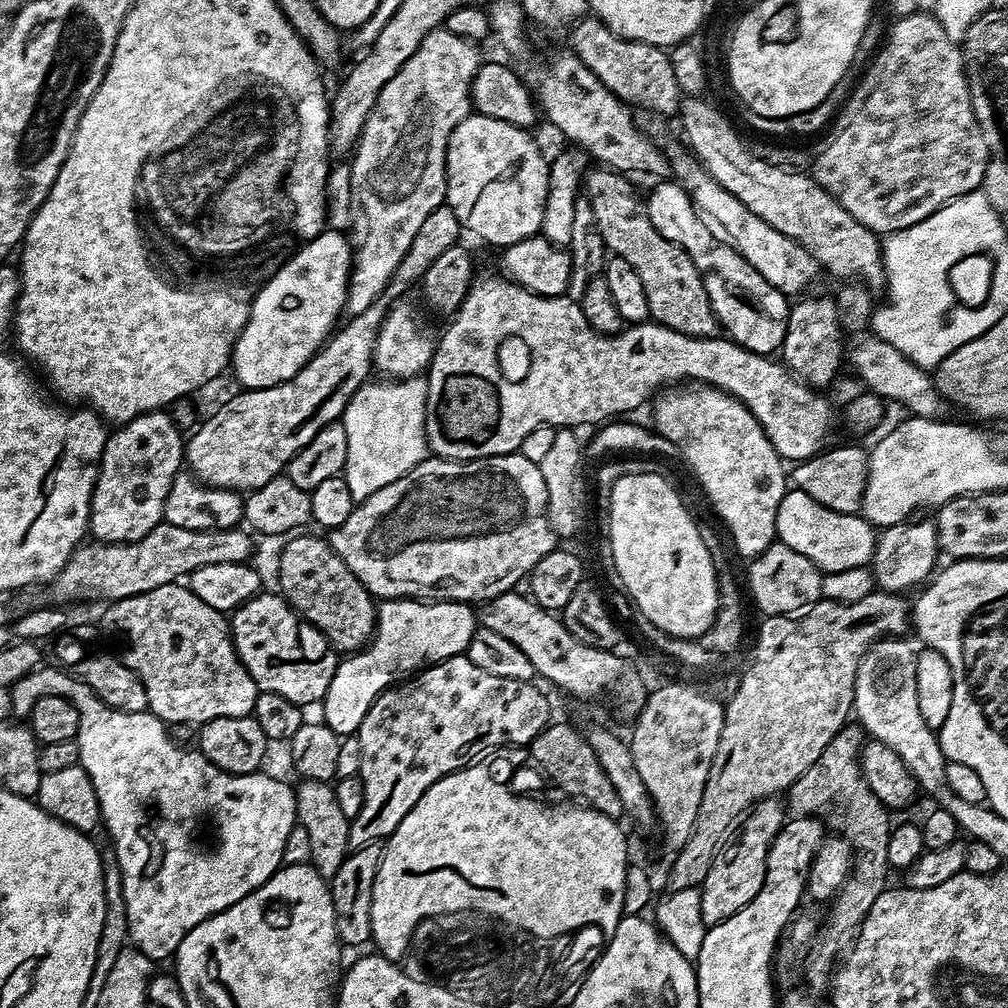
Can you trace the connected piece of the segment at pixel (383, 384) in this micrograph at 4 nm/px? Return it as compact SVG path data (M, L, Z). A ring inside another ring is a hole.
M423 375L407 380L380 378L377 384L365 382L344 407L346 426L346 466L342 473L356 501L370 498L374 490L398 482L402 474L414 470L430 453L426 438L426 394L428 382Z

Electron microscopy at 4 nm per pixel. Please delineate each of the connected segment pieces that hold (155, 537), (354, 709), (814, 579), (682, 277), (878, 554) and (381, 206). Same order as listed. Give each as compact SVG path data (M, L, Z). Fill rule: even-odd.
M162 522L154 526L154 530L146 534L146 538L129 544L85 543L73 552L64 569L51 581L50 588L64 600L80 600L85 597L88 600L115 602L122 598L130 598L134 594L158 590L158 586L177 583L202 566L242 564L251 561L251 538L253 539L240 526L217 528L207 532L182 530L182 526Z
M386 600L376 610L376 630L372 639L360 649L345 655L334 670L334 678L330 678L330 686L326 690L322 707L324 707L323 723L330 725L336 735L343 738L360 731L362 718L366 718L366 710L387 688L401 683L405 678L425 669L430 664L441 664L446 658L467 653L470 638L476 633L478 616L473 605L459 600Z
M773 542L762 554L751 557L749 564L752 565L748 568L748 588L765 617L796 614L821 599L821 571L809 558L788 545Z
M596 166L596 169L593 172L591 169L582 181L583 195L590 198L594 218L596 219L596 228L602 234L605 249L612 256L626 258L626 262L630 262L630 267L637 272L638 279L641 280L646 293L648 315L655 323L687 336L715 337L718 332L716 315L708 301L702 273L694 266L690 254L686 254L684 248L680 248L674 242L662 238L662 234L658 234L658 230L654 230L654 222L650 222L645 201L641 197L639 200L632 193L632 184L628 180L631 179L627 175L610 168Z
M916 518L911 522L895 524L883 529L877 535L870 569L875 577L875 583L885 592L907 593L907 588L912 588L915 584L920 583L923 585L933 575L934 569L937 567L937 565L935 566L936 556L941 555L941 550L935 519L920 519Z
M437 30L426 34L426 38L422 38L422 46L418 46L418 50L414 50L414 54L410 54L410 58L406 58L406 62L400 67L398 74L394 74L394 78L390 78L382 86L382 90L374 102L374 110L366 118L364 128L360 132L360 138L356 141L354 151L350 156L353 174L352 211L350 213L353 232L352 236L350 232L350 243L354 249L354 255L352 258L352 274L346 281L346 308L352 316L362 314L362 310L366 310L366 306L370 306L375 300L383 297L384 290L387 288L389 281L392 280L398 262L402 262L406 250L410 250L410 242L414 242L414 234L418 234L418 229L422 227L422 221L430 215L430 210L434 210L440 204L445 203L447 194L447 146L450 142L451 132L473 111L472 79L482 63L482 57L480 57L480 52L476 48L479 47L473 41L464 40L458 34L450 34L446 30Z

